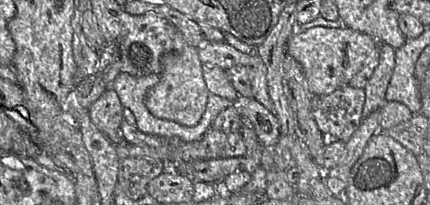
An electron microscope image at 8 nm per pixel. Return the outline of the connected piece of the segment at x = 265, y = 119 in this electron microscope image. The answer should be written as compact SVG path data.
M239 97L233 103L239 114L251 122L262 146L276 146L280 136L280 125L276 117L254 97Z

